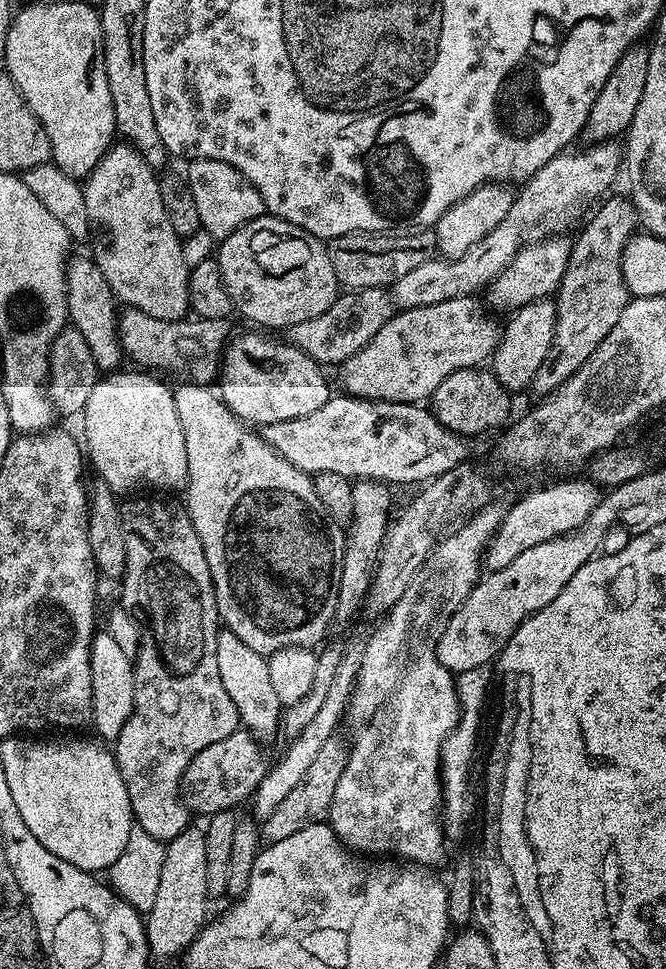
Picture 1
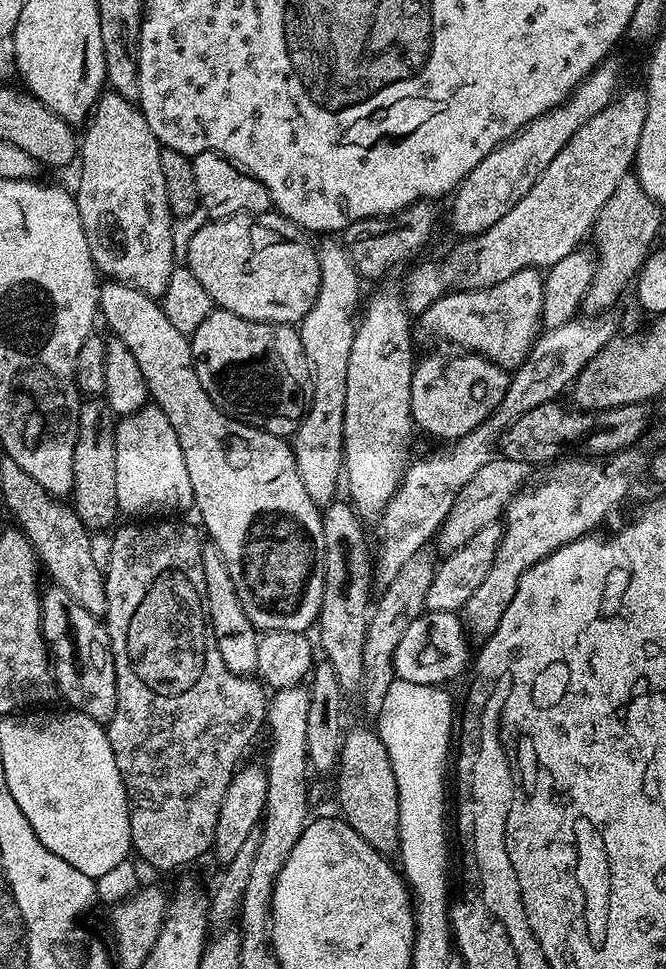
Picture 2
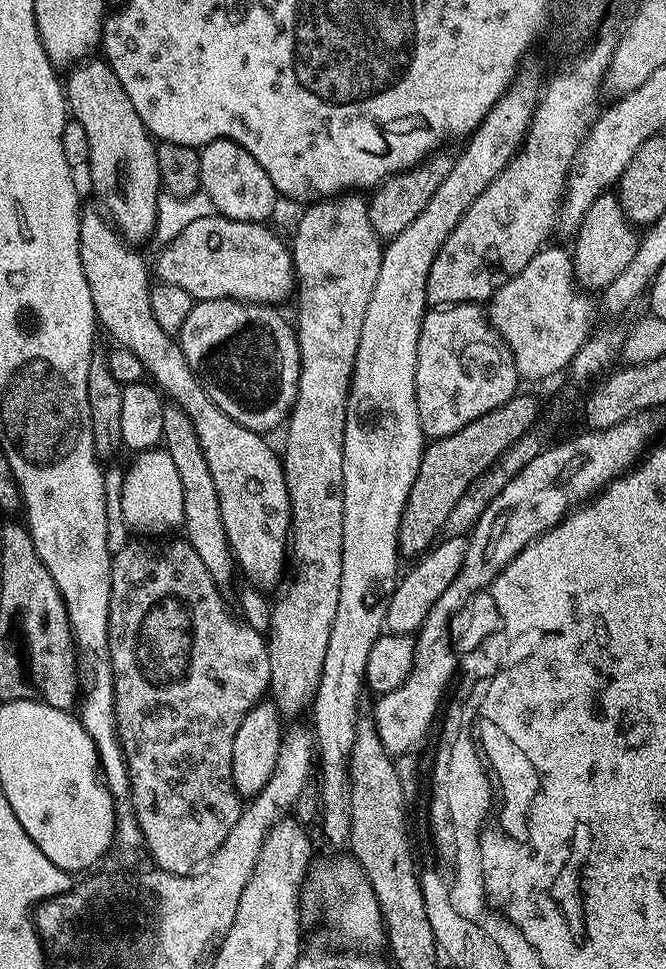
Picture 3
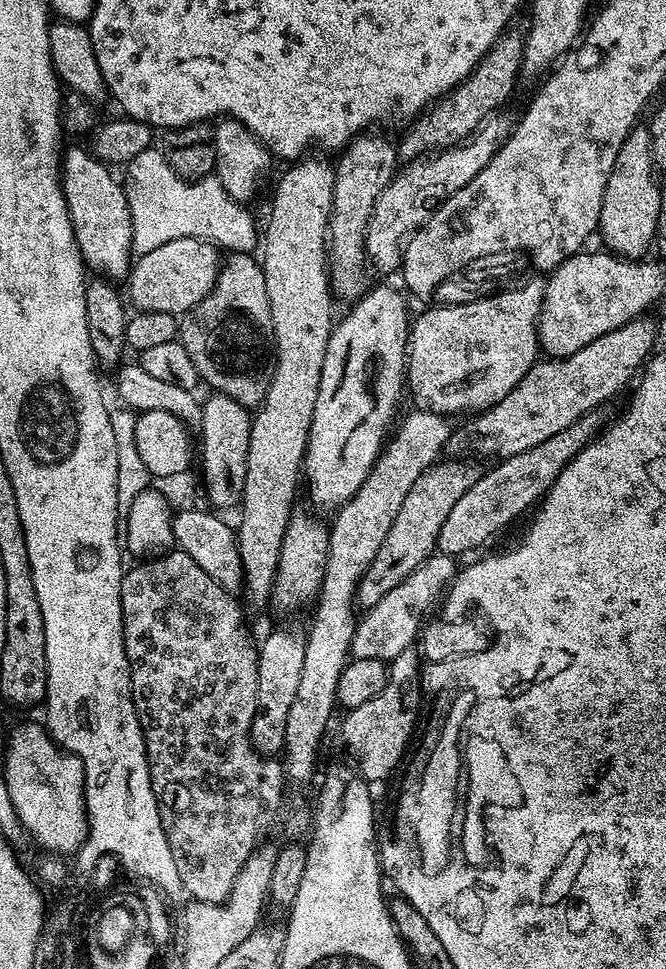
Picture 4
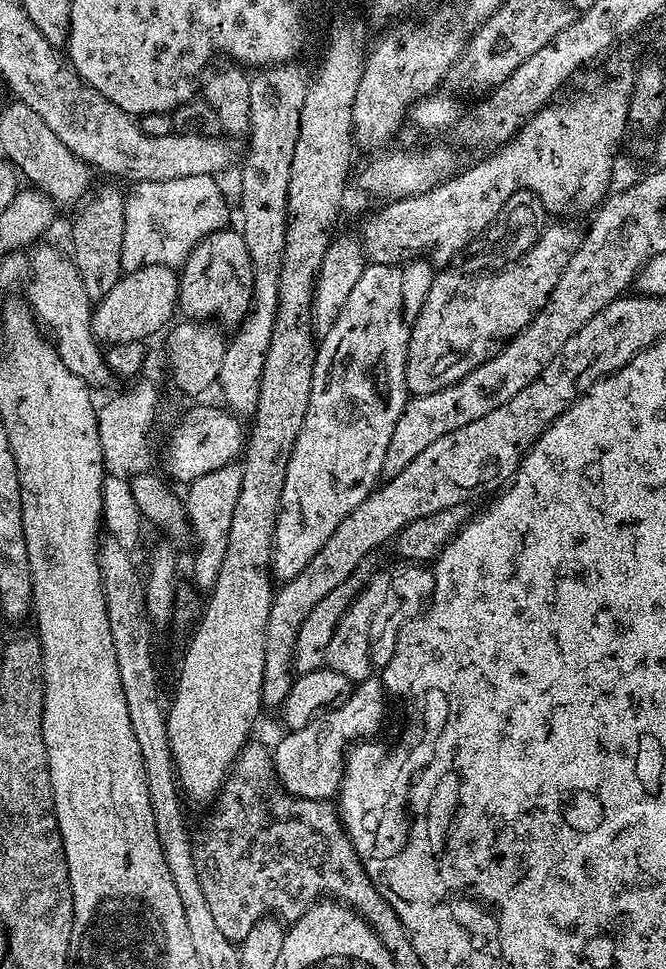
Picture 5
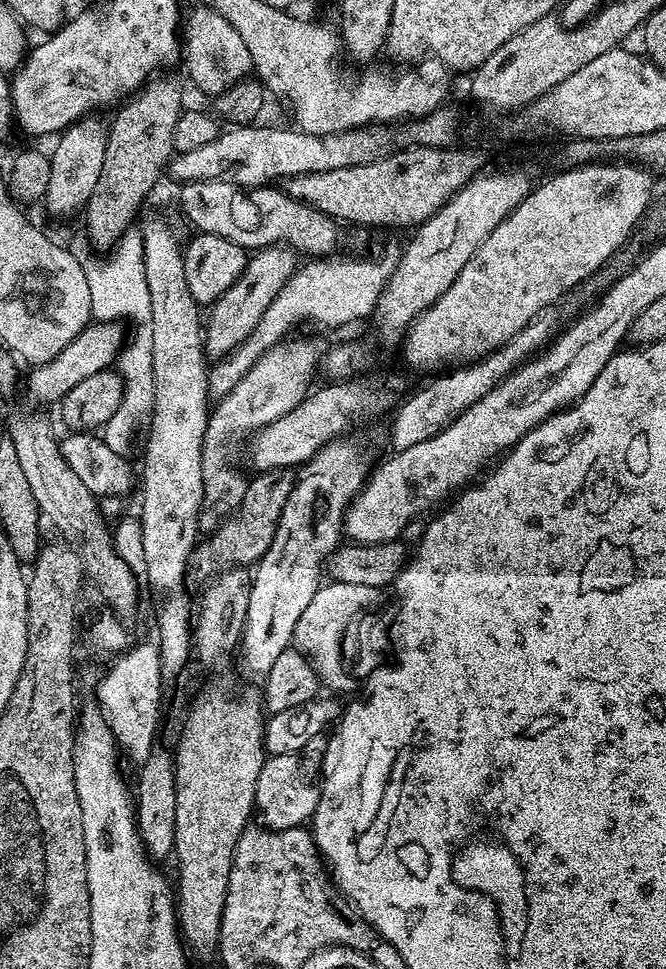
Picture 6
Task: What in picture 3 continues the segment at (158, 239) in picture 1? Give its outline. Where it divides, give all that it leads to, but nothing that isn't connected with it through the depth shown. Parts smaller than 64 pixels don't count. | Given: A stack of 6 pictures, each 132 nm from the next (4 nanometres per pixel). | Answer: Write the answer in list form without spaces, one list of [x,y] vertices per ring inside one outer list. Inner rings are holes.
[[[103,58],[81,60],[80,63],[71,65],[69,72],[72,73],[69,74],[68,80],[66,76],[68,110],[71,119],[78,121],[82,130],[86,130],[86,138],[90,141],[90,158],[86,165],[86,173],[88,172],[88,180],[92,183],[92,192],[105,204],[103,207],[107,215],[125,240],[151,241],[158,216],[158,198],[162,195],[156,157],[157,141],[142,122],[142,118],[138,118],[138,110],[134,110],[126,90],[122,90],[122,82],[118,82],[118,74],[114,74],[107,60]]]

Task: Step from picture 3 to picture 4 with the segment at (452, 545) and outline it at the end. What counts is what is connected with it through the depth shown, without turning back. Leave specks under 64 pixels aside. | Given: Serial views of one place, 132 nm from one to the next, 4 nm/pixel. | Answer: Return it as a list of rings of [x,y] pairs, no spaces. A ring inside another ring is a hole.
[[[441,552],[433,553],[399,586],[385,595],[377,606],[370,608],[357,623],[355,633],[351,640],[350,654],[353,659],[366,660],[378,659],[383,662],[391,662],[400,654],[409,651],[419,637],[424,624],[422,620],[430,606],[445,593],[458,571],[455,557]]]

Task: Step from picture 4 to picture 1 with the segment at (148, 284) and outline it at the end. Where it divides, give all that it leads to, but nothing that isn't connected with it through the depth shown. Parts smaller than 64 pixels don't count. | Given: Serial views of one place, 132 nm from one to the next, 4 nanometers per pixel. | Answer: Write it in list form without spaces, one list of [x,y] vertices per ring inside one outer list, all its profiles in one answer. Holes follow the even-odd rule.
[[[265,214],[259,216],[257,220],[252,220],[248,224],[244,224],[238,230],[234,230],[234,234],[223,237],[219,241],[220,244],[220,256],[218,255],[218,263],[220,266],[220,273],[224,279],[224,285],[226,290],[230,294],[235,311],[241,312],[248,320],[253,320],[253,325],[259,326],[264,330],[272,330],[268,328],[280,328],[280,330],[286,330],[290,326],[294,326],[298,322],[306,322],[309,318],[318,318],[318,314],[322,314],[327,308],[331,306],[336,300],[336,297],[340,293],[340,275],[337,265],[332,265],[332,256],[328,253],[329,245],[325,241],[321,240],[320,237],[310,234],[306,230],[302,230],[298,226],[294,226],[290,222],[285,220],[279,220],[277,216],[271,214]]]

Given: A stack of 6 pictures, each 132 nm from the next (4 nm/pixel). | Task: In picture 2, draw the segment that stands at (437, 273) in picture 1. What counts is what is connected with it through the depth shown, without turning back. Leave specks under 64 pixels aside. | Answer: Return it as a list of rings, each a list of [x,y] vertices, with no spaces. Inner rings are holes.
[[[643,87],[632,88],[628,93],[617,95],[611,104],[606,106],[604,112],[599,112],[586,126],[570,138],[568,145],[558,150],[558,158],[546,166],[542,178],[530,186],[530,194],[510,210],[490,230],[481,232],[478,236],[465,239],[464,244],[452,256],[452,272],[461,289],[485,288],[491,284],[497,284],[510,278],[510,274],[518,274],[523,268],[539,268],[547,270],[554,266],[554,262],[562,262],[566,254],[581,247],[586,237],[591,233],[602,206],[606,206],[606,198],[614,194],[614,186],[622,182],[622,178],[633,171],[636,163],[636,151],[638,142],[642,138],[642,126],[646,126],[646,106],[648,105],[648,93]]]

